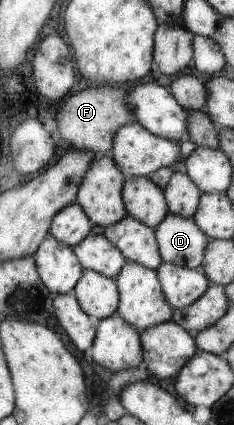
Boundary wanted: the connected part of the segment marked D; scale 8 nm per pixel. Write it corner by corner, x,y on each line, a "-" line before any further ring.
167,213
163,222
154,228
155,239
159,245
159,255
164,263
180,265
189,269
199,269
203,262
203,252
210,239
196,226
191,217
181,217

